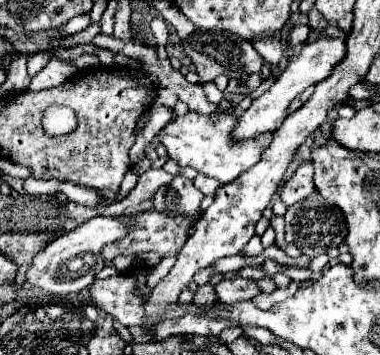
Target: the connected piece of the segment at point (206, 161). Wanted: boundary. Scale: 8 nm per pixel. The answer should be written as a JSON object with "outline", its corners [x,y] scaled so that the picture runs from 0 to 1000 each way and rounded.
{"outline":[[[492,315],[487,327],[466,327],[461,338],[450,338],[424,372],[418,372],[418,394],[424,406],[434,406],[445,445],[466,451],[471,468],[503,468],[518,485],[571,501],[582,518],[603,518],[613,513],[634,485],[645,485],[650,473],[661,473],[666,462],[682,456],[692,423],[713,406],[718,372],[697,372],[682,377],[671,389],[624,400],[608,372],[624,349],[624,332],[608,321],[518,321],[518,315]]]}

